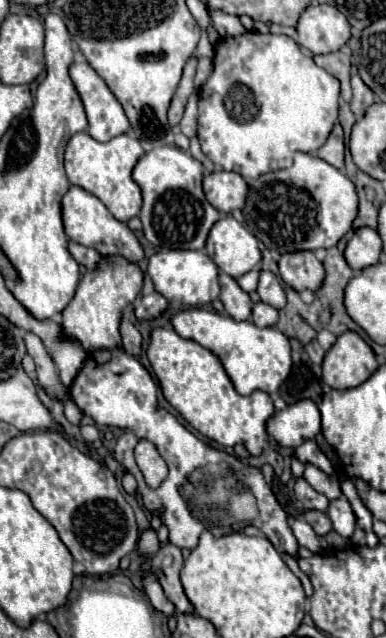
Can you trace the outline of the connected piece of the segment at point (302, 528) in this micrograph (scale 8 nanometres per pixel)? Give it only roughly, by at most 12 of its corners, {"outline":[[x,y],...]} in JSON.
{"outline":[[291,518],[289,526],[299,546],[321,550],[317,534],[307,522]]}

